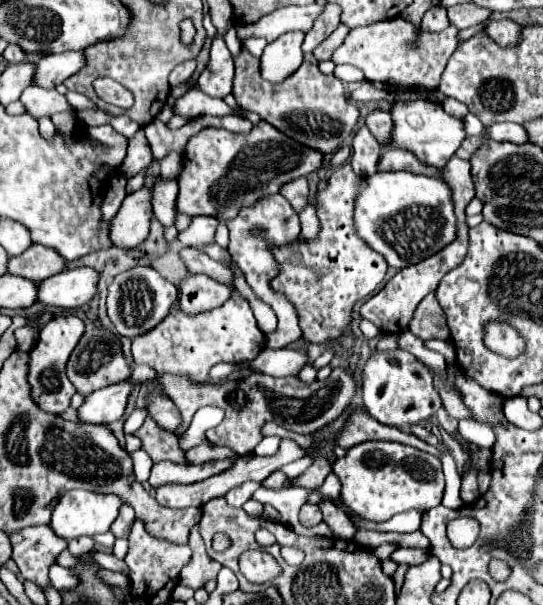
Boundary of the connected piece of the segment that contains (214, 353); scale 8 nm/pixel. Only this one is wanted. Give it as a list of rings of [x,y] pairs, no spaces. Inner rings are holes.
[[[233,290],[233,296],[219,308],[201,314],[169,314],[155,330],[133,338],[131,352],[135,364],[147,364],[157,374],[187,374],[197,382],[209,380],[209,368],[217,362],[245,362],[257,358],[265,348],[265,336],[249,308],[249,302]]]

